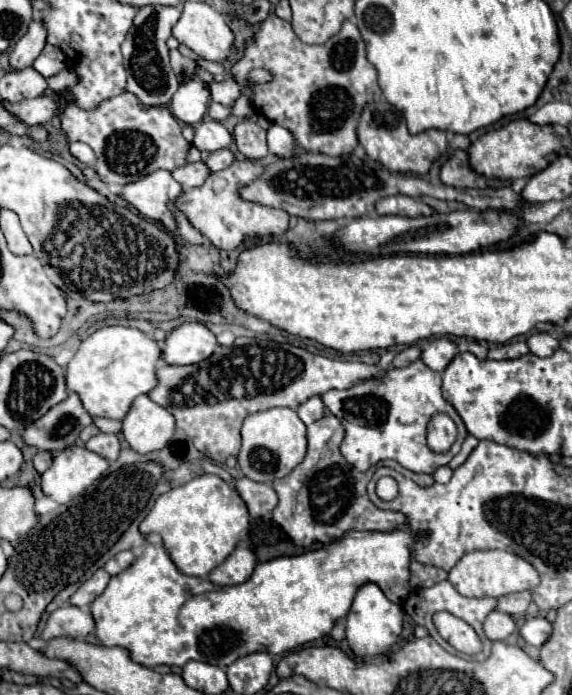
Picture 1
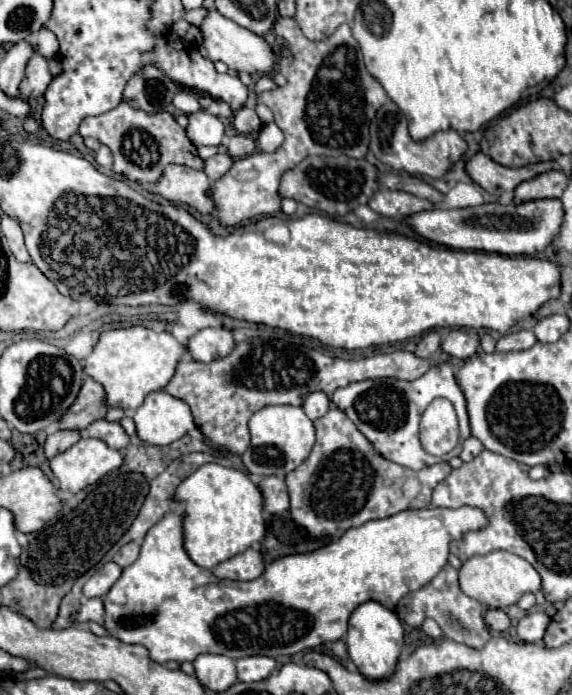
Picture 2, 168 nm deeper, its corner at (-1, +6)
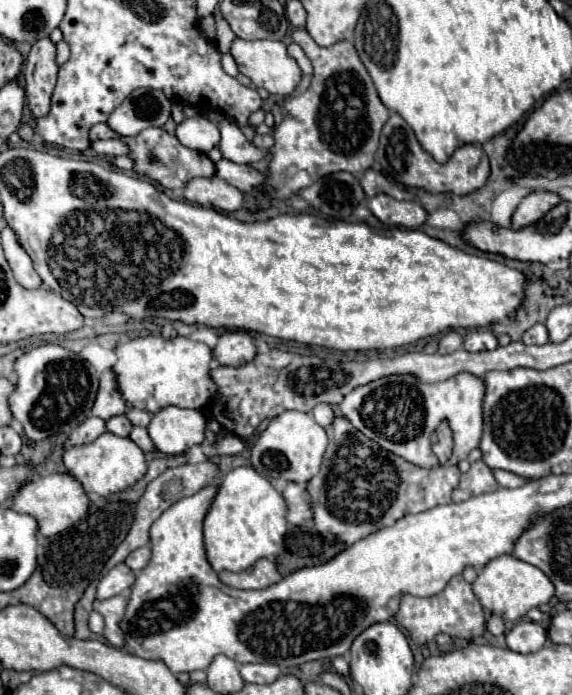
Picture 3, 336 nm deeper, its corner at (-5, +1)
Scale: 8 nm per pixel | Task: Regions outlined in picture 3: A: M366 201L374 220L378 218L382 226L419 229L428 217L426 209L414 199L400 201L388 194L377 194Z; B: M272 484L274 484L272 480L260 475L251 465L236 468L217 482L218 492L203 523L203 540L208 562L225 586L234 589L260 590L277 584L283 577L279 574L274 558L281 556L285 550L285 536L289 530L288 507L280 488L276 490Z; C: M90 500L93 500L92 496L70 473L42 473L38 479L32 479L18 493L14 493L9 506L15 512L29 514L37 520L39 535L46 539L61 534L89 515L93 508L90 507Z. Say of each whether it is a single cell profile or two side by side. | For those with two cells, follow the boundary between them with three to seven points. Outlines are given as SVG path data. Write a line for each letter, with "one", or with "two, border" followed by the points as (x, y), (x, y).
A: one
B: two, border (273, 558), (260, 557), (249, 567), (241, 571), (223, 569), (218, 573)
C: one

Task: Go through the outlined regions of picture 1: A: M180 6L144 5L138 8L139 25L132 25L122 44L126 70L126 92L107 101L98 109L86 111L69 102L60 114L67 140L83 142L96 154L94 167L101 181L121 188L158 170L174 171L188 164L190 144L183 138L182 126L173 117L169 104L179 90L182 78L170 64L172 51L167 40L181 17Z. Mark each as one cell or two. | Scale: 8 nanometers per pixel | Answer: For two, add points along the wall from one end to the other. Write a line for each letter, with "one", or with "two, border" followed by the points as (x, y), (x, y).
A: two, border (126, 92), (130, 92), (146, 106), (168, 106)

